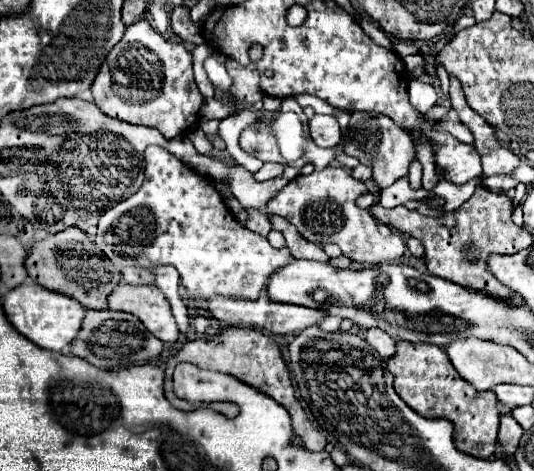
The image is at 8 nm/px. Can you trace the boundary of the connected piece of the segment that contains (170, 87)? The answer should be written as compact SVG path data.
M141 19L125 29L123 39L109 51L105 57L103 67L99 67L99 73L91 85L95 105L109 117L127 121L133 125L147 125L161 131L165 139L173 139L177 135L189 133L197 125L201 103L205 101L203 95L197 89L197 83L193 79L193 59L191 53L185 49L185 45L173 45L171 41L165 41L147 19Z

